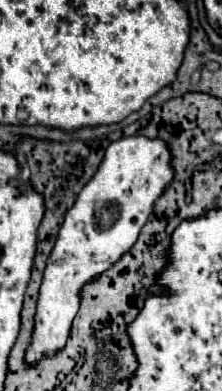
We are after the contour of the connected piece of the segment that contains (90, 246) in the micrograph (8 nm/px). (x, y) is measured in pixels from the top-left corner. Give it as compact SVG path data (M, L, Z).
M128 136L106 148L96 174L80 190L74 206L66 212L66 220L46 262L34 316L32 342L26 350L28 366L36 366L40 360L66 346L72 320L80 310L82 288L100 278L102 272L110 270L134 246L156 200L164 194L172 180L172 152L160 138Z

